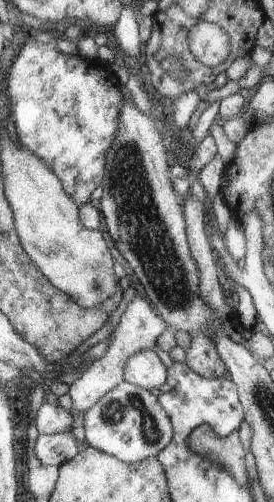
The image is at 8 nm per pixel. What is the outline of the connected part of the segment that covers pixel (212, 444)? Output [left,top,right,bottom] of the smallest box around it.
[186,424,248,485]

